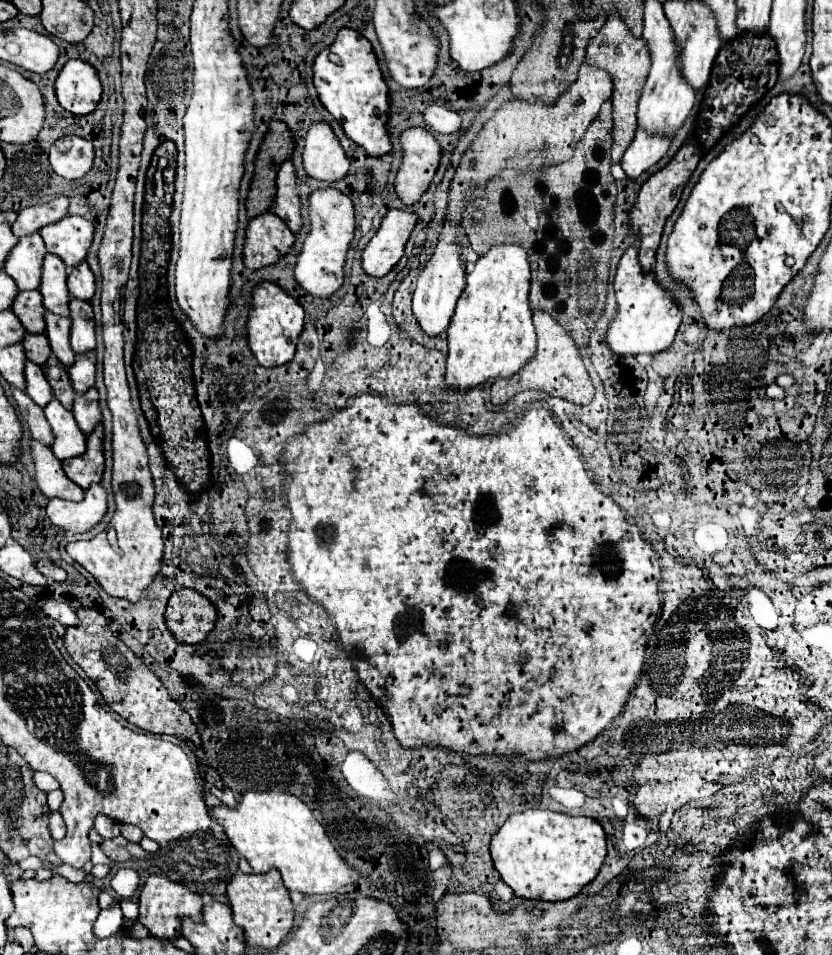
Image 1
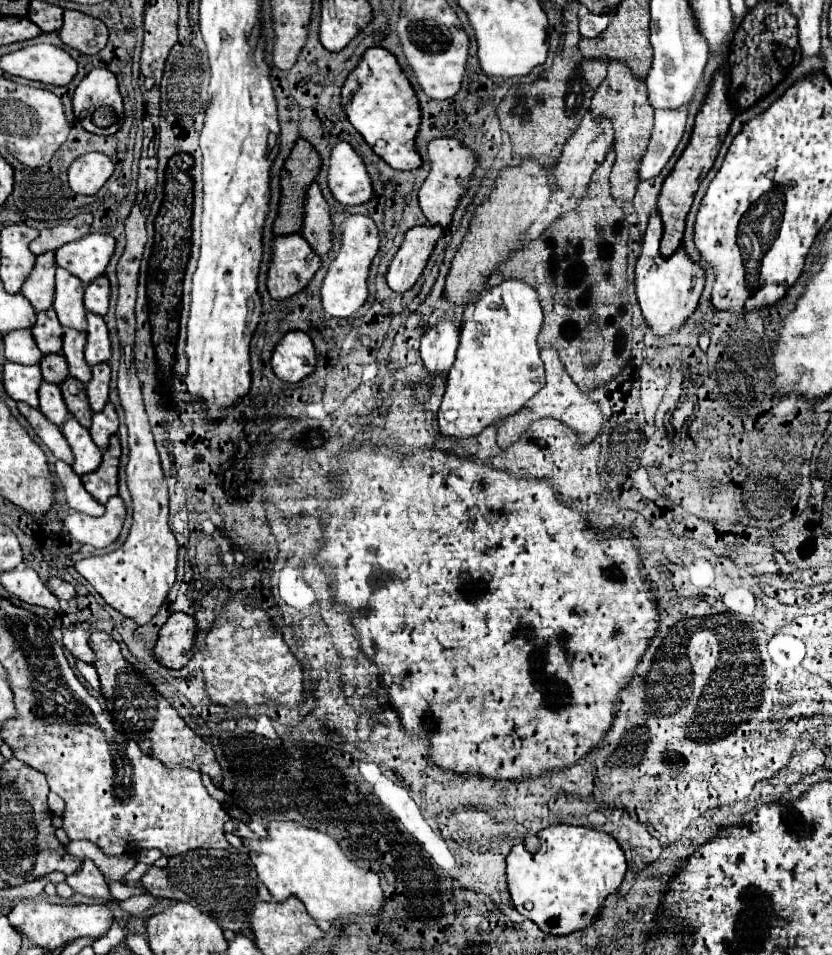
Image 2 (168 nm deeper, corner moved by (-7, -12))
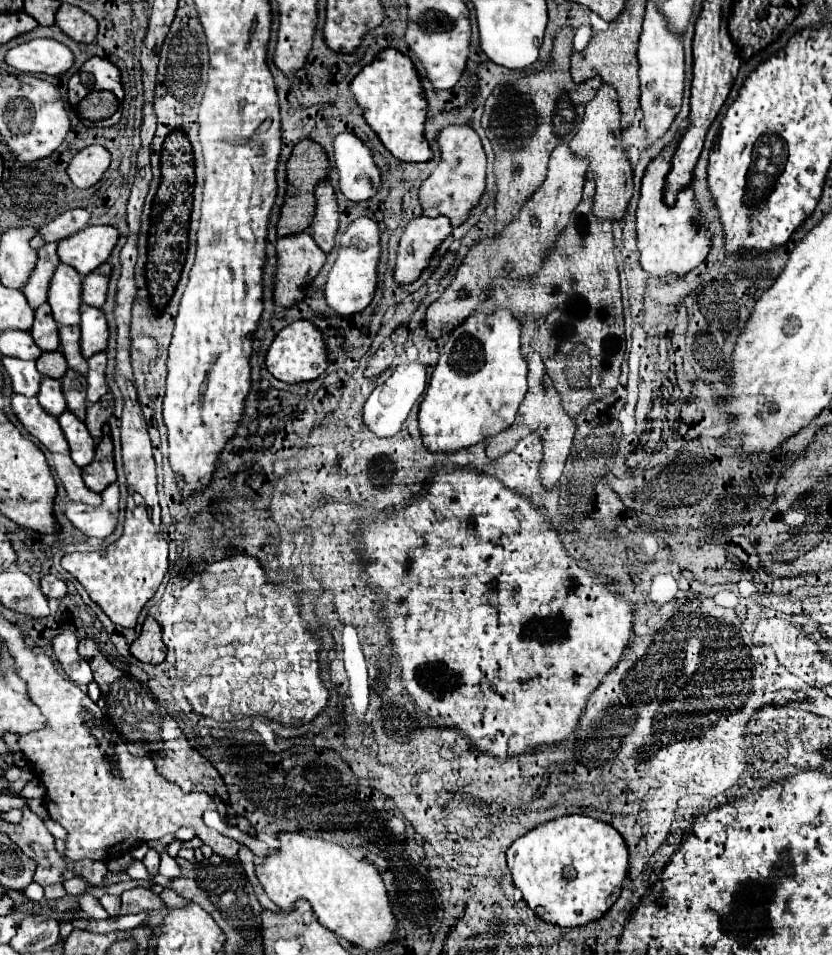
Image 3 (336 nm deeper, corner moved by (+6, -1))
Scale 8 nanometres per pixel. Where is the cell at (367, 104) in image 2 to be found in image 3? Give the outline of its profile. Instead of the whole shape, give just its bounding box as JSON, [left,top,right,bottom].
[350,49,432,161]

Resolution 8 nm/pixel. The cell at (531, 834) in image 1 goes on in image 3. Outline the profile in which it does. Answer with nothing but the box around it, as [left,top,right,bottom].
[506,815,628,927]

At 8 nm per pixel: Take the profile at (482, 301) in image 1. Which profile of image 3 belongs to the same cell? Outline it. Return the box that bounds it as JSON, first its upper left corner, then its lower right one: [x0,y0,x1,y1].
[418,287,528,451]

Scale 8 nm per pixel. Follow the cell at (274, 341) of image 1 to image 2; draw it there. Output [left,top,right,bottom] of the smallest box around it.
[271,332,317,384]

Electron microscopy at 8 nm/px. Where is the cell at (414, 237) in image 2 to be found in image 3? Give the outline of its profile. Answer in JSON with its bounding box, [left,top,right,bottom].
[394,217,452,285]

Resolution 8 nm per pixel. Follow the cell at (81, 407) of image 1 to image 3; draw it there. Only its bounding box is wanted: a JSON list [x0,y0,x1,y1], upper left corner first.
[86,395,112,439]

